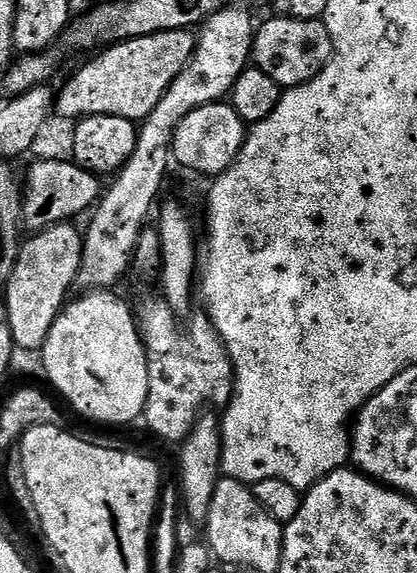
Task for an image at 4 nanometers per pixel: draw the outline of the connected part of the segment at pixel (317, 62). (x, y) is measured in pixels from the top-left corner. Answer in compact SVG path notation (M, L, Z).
M270 17L266 24L257 28L254 36L254 49L252 52L253 66L259 67L272 81L276 81L283 89L299 87L302 83L308 83L317 77L326 68L326 62L334 56L334 42L328 33L325 22L313 19L312 21L300 21L299 19L284 19Z

